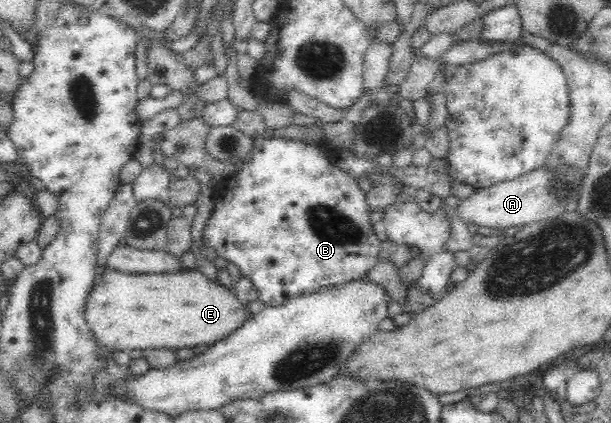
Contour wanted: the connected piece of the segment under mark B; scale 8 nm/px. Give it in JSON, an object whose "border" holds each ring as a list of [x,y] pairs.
{"border":[[[263,138],[254,140],[253,150],[247,154],[247,158],[243,161],[243,168],[231,175],[231,178],[223,184],[219,184],[217,192],[212,194],[212,202],[214,208],[210,218],[203,230],[202,247],[215,250],[218,256],[225,258],[228,262],[233,262],[240,270],[240,274],[248,278],[258,292],[258,299],[269,304],[283,304],[286,300],[293,297],[303,296],[309,292],[315,292],[319,288],[331,288],[337,284],[345,284],[353,280],[361,279],[363,276],[377,264],[378,252],[382,243],[378,238],[380,227],[373,226],[370,223],[370,214],[372,210],[366,201],[366,193],[360,189],[355,177],[349,173],[342,171],[337,167],[338,151],[321,147],[320,144],[307,144],[299,140],[291,140],[285,138]]]}

